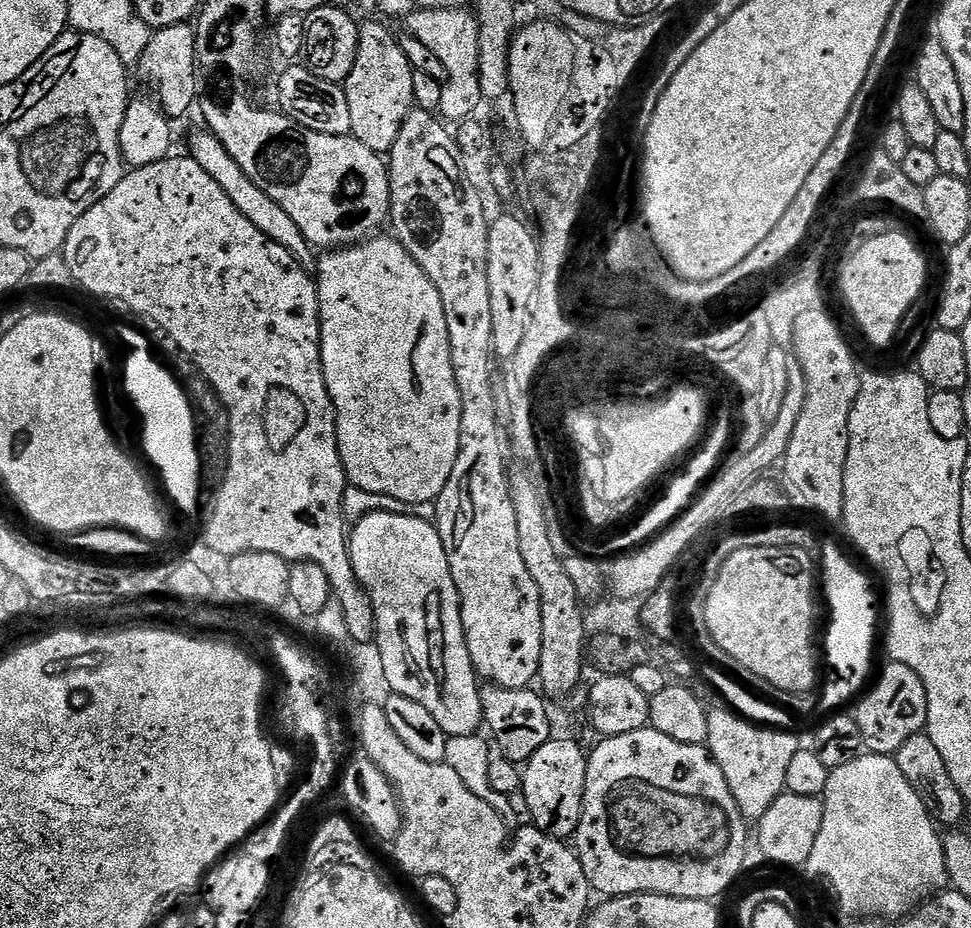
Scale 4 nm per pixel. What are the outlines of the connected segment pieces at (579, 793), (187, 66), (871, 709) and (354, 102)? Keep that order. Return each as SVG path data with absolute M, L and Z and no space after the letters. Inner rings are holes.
M553 738L539 750L534 750L522 768L522 797L532 819L529 820L531 827L556 840L567 841L575 837L576 827L582 818L587 765L588 752L574 740Z
M191 23L166 26L155 29L148 37L148 45L142 54L138 71L152 88L160 88L158 103L160 111L169 118L184 116L197 103L196 72L196 30Z
M888 662L888 665L881 670L876 685L874 684L875 680L859 697L860 705L854 711L854 717L861 731L861 742L873 756L895 757L896 751L909 738L921 735L928 727L926 686L922 686L922 678L918 678L918 674L910 670L910 666L902 666L895 662Z
M368 20L359 25L358 50L354 58L354 66L343 82L346 102L350 102L351 135L362 142L362 146L370 146L370 150L381 154L391 153L394 142L398 138L398 130L402 130L402 122L414 110L414 69L402 50L398 36L395 36L384 24L376 20Z

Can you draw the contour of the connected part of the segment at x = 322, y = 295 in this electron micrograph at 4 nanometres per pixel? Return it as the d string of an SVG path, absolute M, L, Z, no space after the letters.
M377 234L360 241L359 244L333 248L325 251L317 259L314 279L320 303L322 374L326 378L326 390L334 406L338 454L349 485L366 490L370 494L394 498L403 504L435 502L450 478L450 470L454 470L454 462L458 462L462 434L462 398L458 398L458 382L454 382L454 366L450 362L450 334L446 330L446 310L442 310L442 298L438 298L438 290L434 282L426 278L422 266L418 266L418 262L410 258L410 254L401 246L395 235L384 235Z

